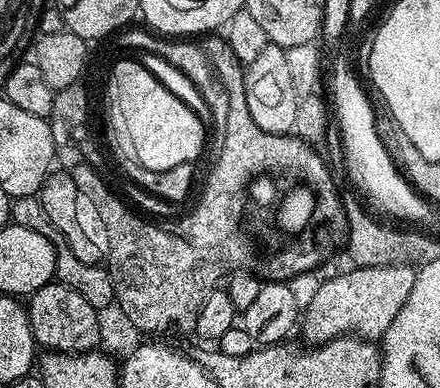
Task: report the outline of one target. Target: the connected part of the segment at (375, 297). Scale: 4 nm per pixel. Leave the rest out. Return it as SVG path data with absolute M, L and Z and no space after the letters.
M354 266L327 282L318 286L318 291L310 298L310 303L305 303L304 313L300 318L300 334L307 338L310 344L321 344L343 336L365 338L367 340L381 339L388 332L388 324L396 320L396 312L404 308L404 300L412 292L412 284L416 277L415 267L412 266Z

